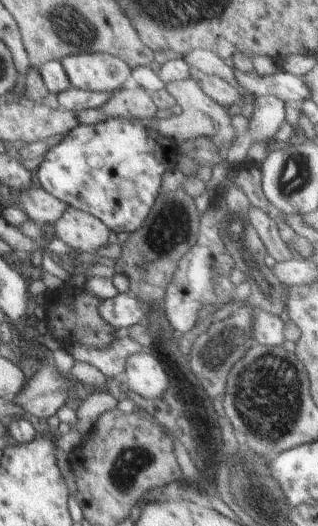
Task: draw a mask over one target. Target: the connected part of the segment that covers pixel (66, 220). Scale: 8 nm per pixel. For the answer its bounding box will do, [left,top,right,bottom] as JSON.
[55,207,110,253]

